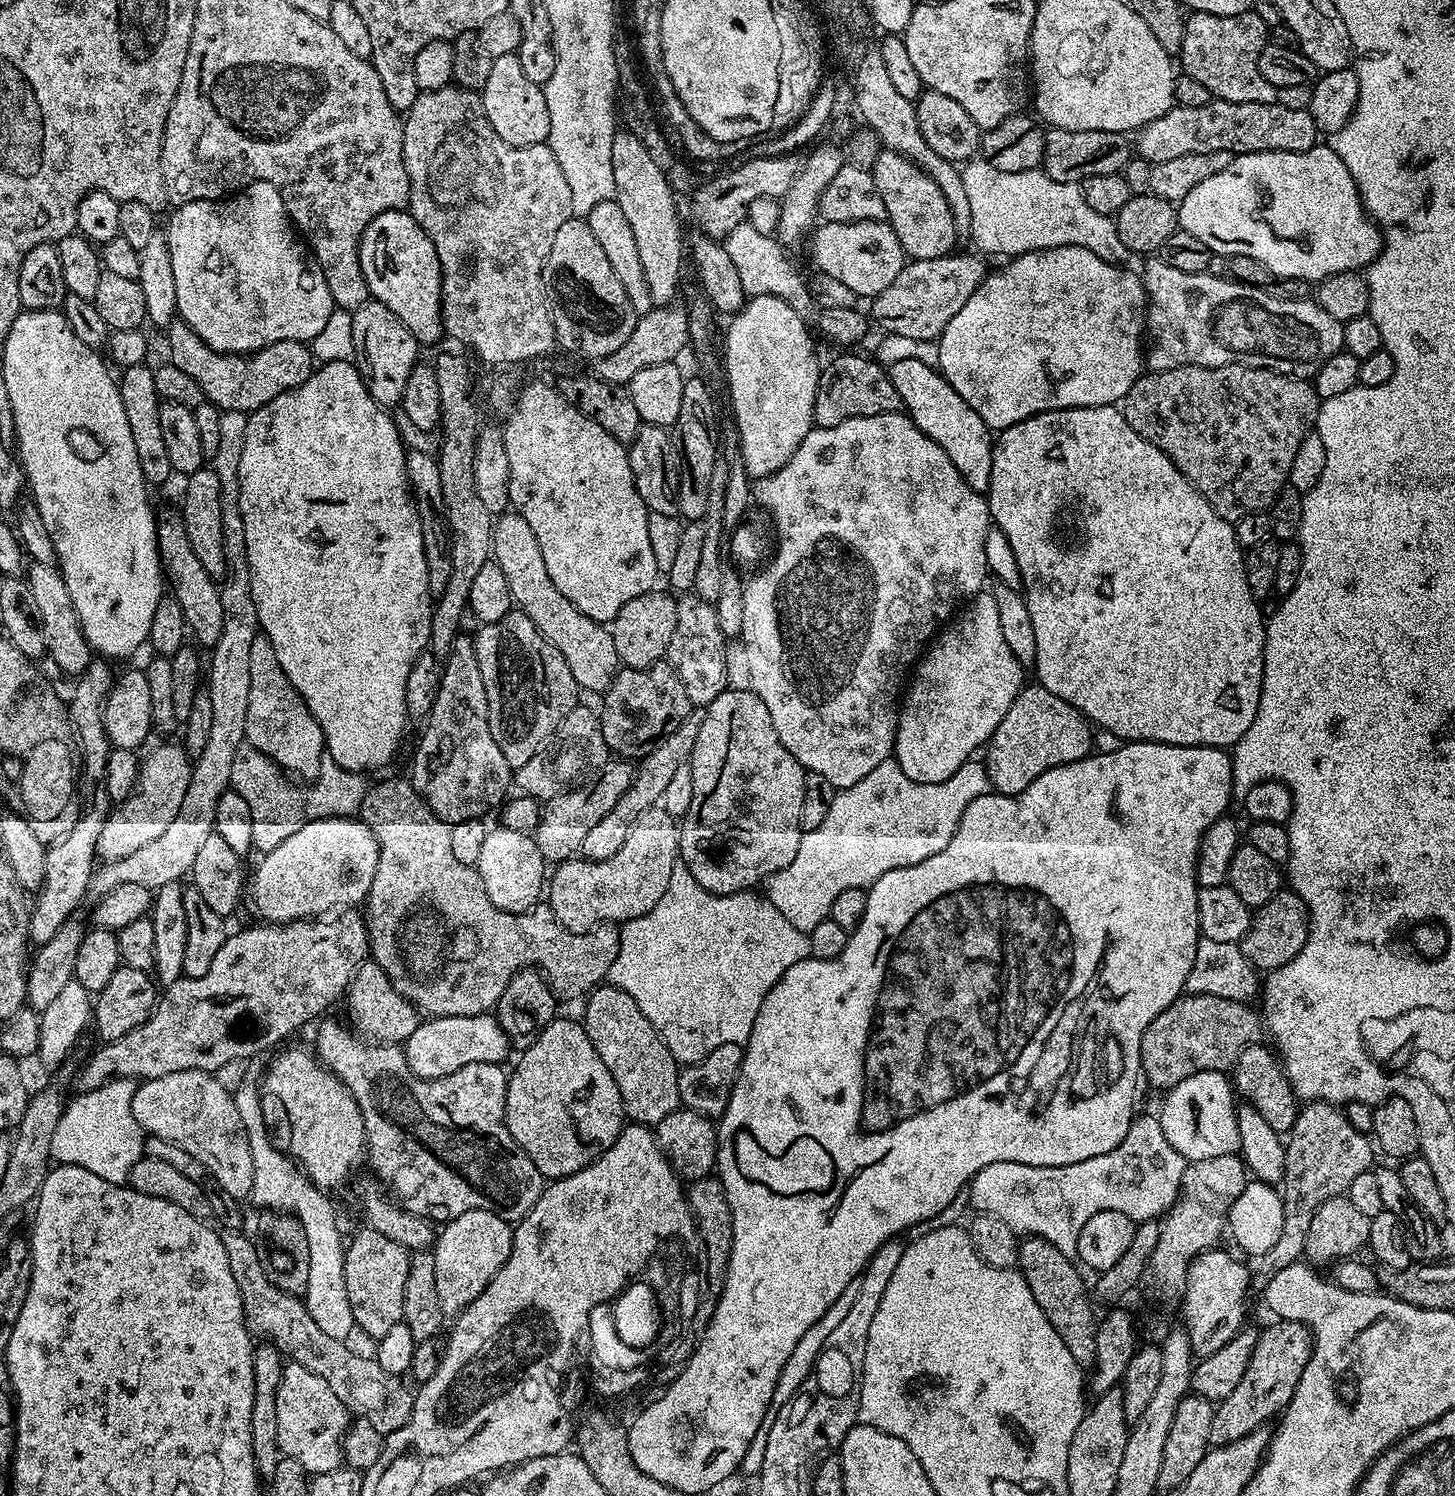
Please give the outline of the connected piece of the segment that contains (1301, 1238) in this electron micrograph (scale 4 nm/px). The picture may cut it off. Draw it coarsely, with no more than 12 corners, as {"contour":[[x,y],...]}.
{"contour":[[1323,1100],[1284,1146],[1285,1218],[1261,1277],[1304,1256],[1322,1202],[1373,1167],[1374,1144]]}

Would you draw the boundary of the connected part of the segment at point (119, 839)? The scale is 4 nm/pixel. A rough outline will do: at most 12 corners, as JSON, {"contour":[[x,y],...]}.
{"contour":[[180,742],[143,757],[134,790],[109,811],[97,857],[154,842],[186,798]]}

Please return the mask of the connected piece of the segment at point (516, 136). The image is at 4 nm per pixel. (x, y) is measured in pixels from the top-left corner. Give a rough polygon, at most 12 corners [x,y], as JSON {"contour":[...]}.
{"contour":[[516,53],[493,59],[482,91],[494,134],[543,144],[550,110]]}

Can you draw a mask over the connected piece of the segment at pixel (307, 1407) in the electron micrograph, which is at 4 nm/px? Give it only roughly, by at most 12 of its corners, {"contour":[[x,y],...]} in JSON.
{"contour":[[306,1366],[278,1382],[278,1446],[312,1476],[344,1459],[348,1407]]}

